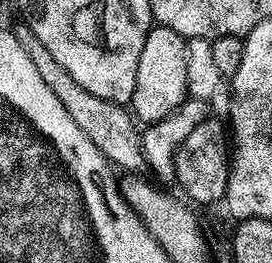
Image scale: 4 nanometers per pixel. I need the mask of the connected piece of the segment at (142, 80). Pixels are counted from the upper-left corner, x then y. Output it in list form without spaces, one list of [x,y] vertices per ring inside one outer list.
[[[151,25],[148,40],[144,40],[144,52],[140,52],[140,68],[136,68],[136,88],[129,103],[133,117],[135,114],[142,124],[158,122],[186,101],[185,55],[186,39],[172,32],[172,28]]]

